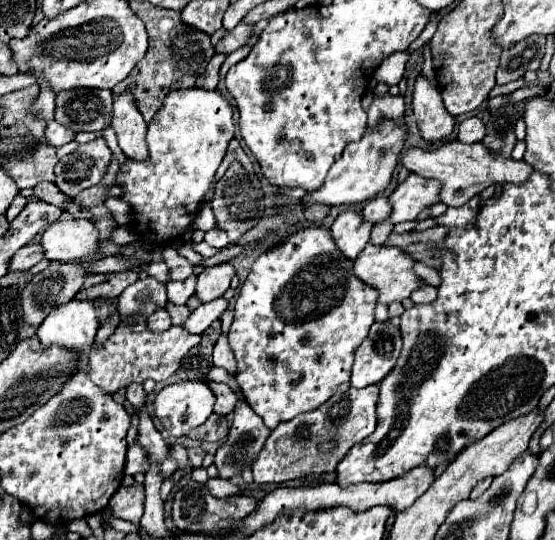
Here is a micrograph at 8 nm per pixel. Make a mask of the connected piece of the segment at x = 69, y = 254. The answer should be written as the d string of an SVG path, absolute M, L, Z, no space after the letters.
M60 219L58 223L52 223L46 227L42 235L42 247L46 249L48 261L78 261L84 257L90 257L98 251L100 235L96 227L86 219Z

